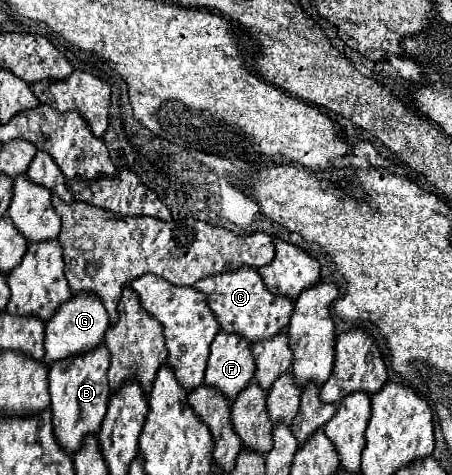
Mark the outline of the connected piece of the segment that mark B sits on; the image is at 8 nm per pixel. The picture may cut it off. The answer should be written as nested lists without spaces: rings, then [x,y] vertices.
[[[99,346],[91,352],[85,352],[63,362],[55,362],[49,368],[49,392],[51,392],[51,414],[53,414],[53,434],[59,446],[67,454],[75,454],[87,436],[95,436],[101,428],[103,416],[109,402],[107,386],[107,368],[109,368],[109,350]]]

